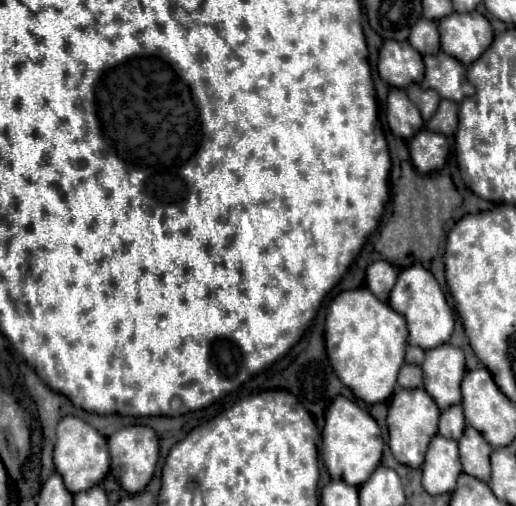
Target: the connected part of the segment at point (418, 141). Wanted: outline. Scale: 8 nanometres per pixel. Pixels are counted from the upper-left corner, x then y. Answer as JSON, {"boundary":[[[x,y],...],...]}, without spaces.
{"boundary":[[[420,130],[410,140],[408,146],[410,146],[410,156],[412,156],[414,166],[424,174],[442,168],[446,162],[446,156],[448,156],[446,136],[440,136],[428,130]]]}

